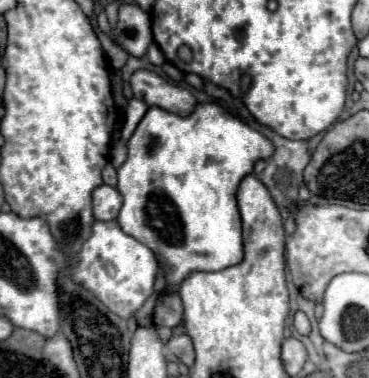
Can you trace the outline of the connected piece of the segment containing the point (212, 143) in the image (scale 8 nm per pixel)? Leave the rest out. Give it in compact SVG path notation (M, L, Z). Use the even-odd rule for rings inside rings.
M199 102L191 114L179 116L163 108L149 108L127 142L129 154L119 168L117 190L123 196L117 222L121 230L147 244L167 270L167 282L179 286L195 270L223 270L243 260L241 216L235 192L239 182L253 172L257 160L273 156L273 142L247 122L229 114L215 102Z

